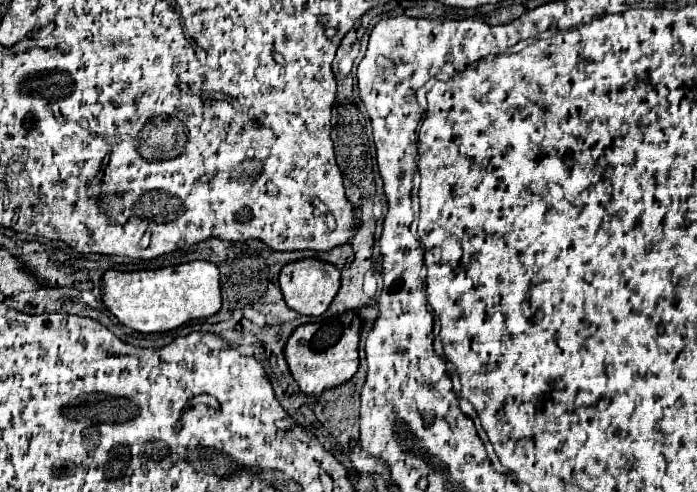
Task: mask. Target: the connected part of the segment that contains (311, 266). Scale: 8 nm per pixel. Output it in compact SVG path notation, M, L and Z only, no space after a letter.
M300 259L294 263L286 263L286 267L282 267L278 281L284 301L290 309L302 315L322 315L340 289L340 271L334 265L320 259Z

